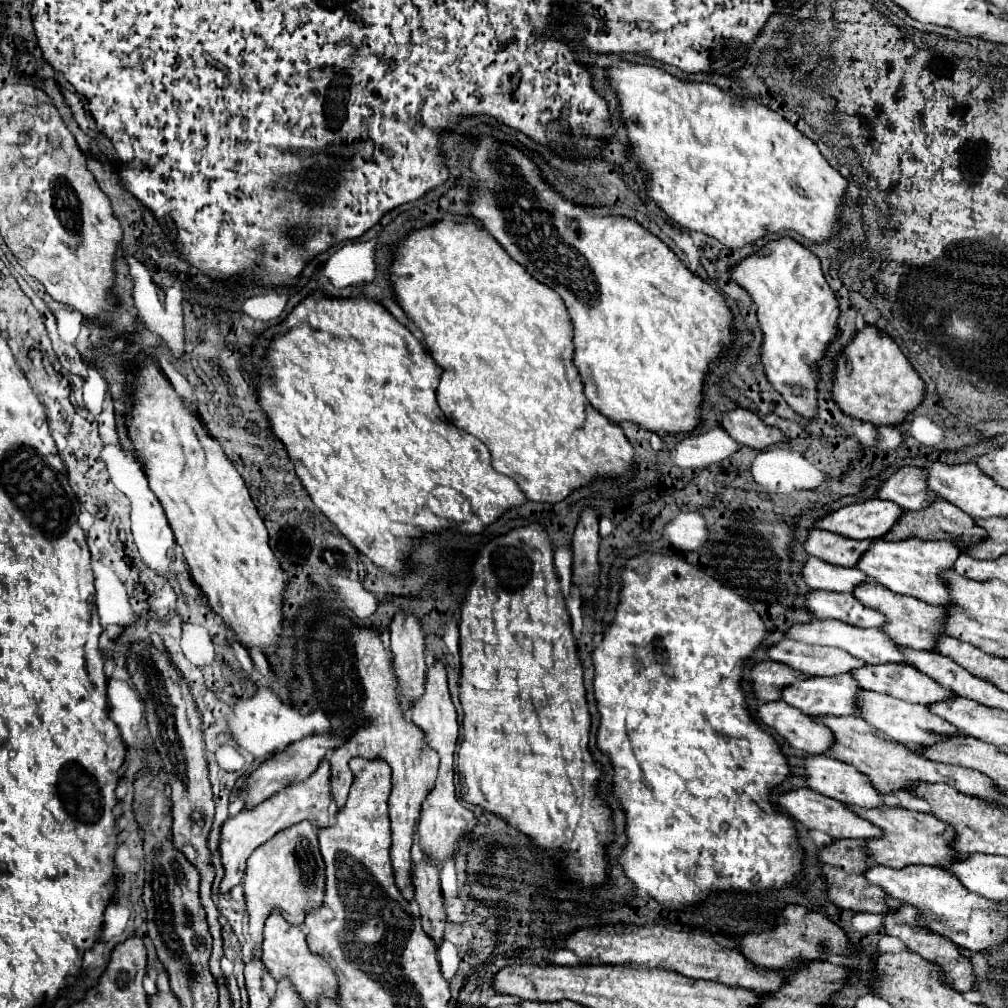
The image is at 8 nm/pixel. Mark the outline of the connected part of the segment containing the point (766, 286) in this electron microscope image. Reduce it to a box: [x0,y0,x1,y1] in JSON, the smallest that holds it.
[730,238,838,418]

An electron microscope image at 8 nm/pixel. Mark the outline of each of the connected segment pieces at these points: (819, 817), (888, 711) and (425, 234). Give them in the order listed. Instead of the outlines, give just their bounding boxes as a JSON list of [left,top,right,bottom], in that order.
[[778,788,880,840],[858,690,960,750],[388,212,634,502]]

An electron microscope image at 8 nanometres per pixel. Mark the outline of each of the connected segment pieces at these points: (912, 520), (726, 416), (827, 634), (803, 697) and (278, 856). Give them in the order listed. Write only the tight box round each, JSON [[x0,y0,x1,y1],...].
[[884,498,986,544],[720,406,784,450],[784,620,906,664],[782,674,860,716],[244,822,324,950]]

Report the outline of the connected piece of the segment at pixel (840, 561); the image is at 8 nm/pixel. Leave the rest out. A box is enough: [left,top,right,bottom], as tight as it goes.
[804,528,868,566]

